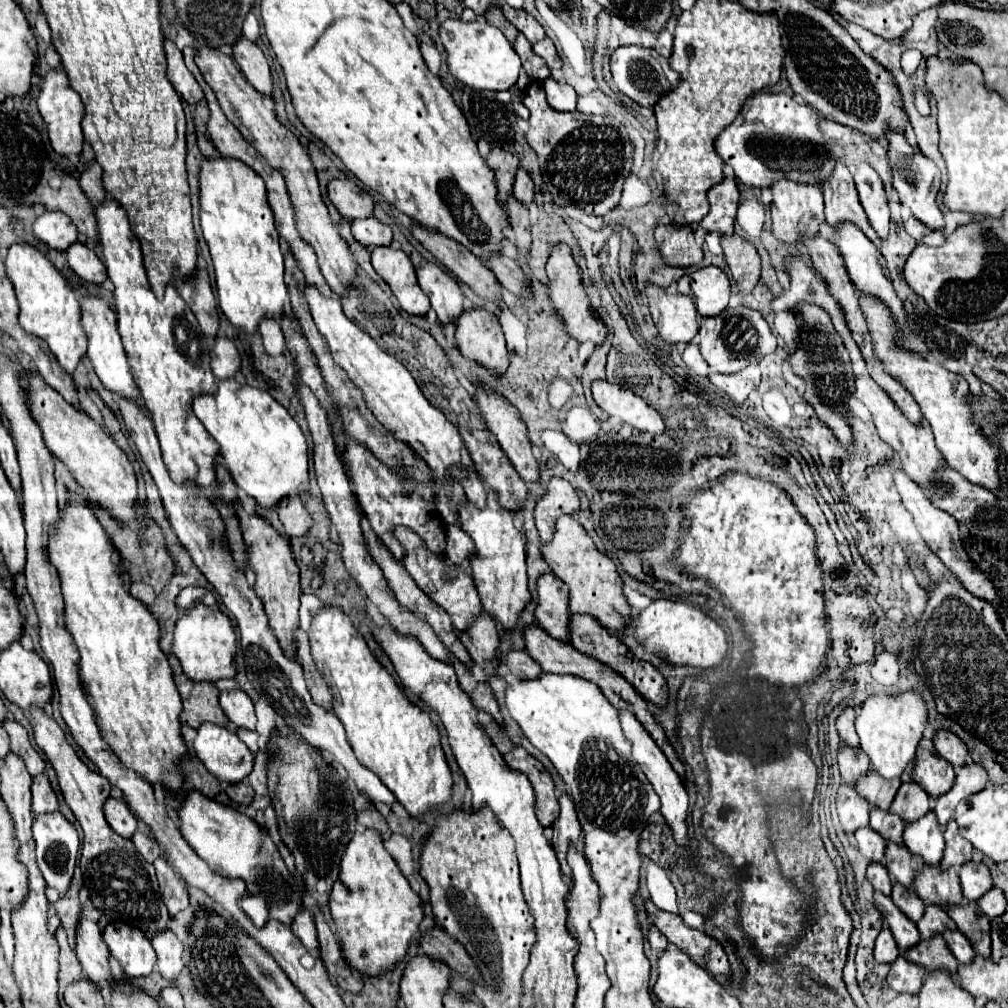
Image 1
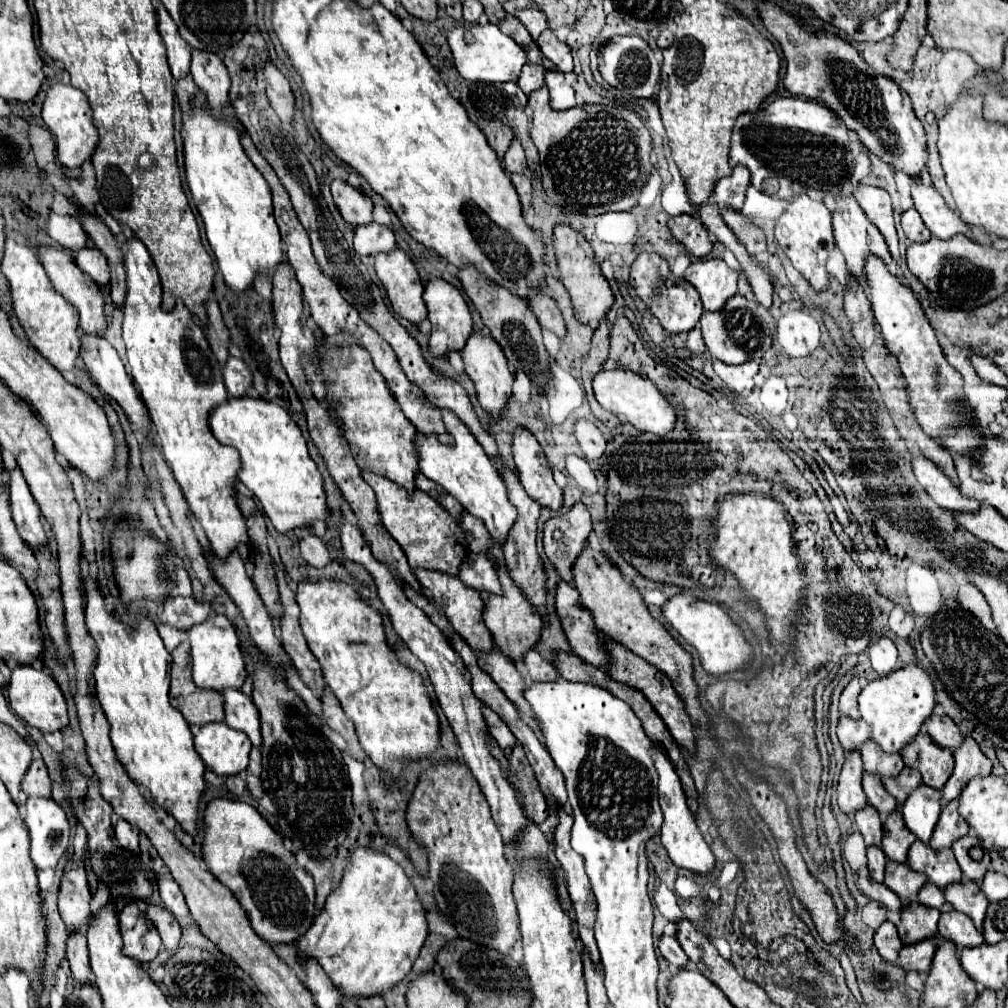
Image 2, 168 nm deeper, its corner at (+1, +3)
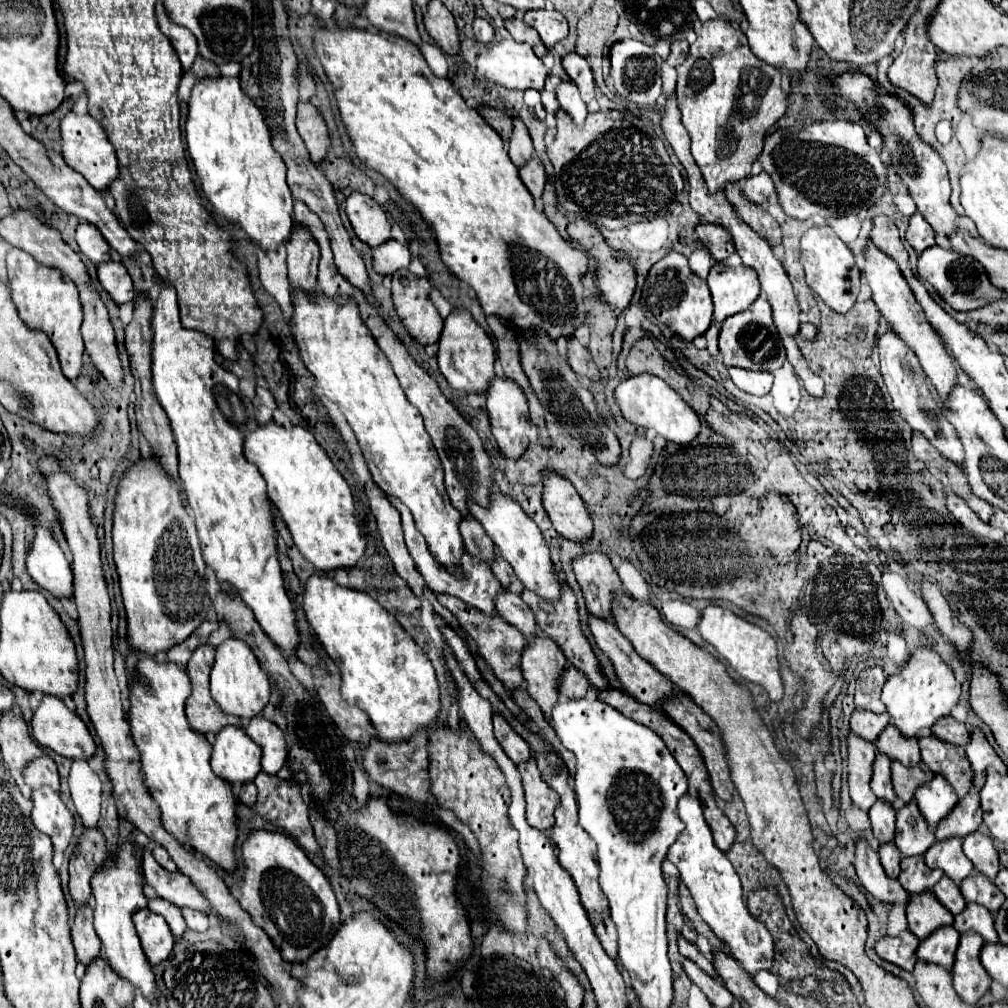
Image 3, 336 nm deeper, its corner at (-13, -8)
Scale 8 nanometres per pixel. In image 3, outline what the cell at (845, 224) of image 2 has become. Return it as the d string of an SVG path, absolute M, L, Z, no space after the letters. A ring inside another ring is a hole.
M867 240L867 248L863 252L863 262L861 262L861 280L869 286L871 290L871 298L877 304L883 320L895 330L895 334L907 344L911 346L911 350L917 354L927 378L933 382L933 386L937 388L941 398L947 398L947 394L951 392L951 388L955 386L957 380L957 368L955 362L949 358L945 344L941 340L939 334L935 334L933 326L927 322L923 308L919 306L919 302L915 300L915 296L911 294L911 288L907 286L907 280L903 278L899 266L895 264L895 260L885 254L881 248L877 248L873 244L873 240Z

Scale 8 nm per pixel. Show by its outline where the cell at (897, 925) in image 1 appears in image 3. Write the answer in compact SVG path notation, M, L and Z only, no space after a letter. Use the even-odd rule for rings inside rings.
M859 840L857 846L855 846L853 866L857 870L861 886L875 900L879 900L883 904L903 904L903 906L909 902L907 890L903 890L903 886L899 886L897 880L891 880L885 874L877 852L873 852L869 848L869 844L863 842L863 840Z

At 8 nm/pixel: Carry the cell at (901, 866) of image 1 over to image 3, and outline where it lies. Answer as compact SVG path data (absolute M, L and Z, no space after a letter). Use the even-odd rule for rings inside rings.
M915 802L897 810L895 846L903 856L921 856L931 848L933 842L935 834L933 830L929 830L927 822L923 822L923 816L919 814Z

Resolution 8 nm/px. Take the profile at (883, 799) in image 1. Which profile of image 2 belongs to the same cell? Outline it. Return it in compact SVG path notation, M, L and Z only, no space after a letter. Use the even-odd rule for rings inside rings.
M873 739L865 741L865 747L861 747L861 757L865 763L865 771L877 773L881 777L895 777L903 769L901 755L899 753L885 755L885 751L881 751L881 747L873 743Z

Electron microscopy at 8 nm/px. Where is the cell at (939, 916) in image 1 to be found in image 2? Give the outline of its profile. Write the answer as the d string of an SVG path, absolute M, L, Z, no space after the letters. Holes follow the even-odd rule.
M927 881L925 887L917 893L917 899L919 899L923 905L935 907L935 909L939 909L939 911L951 911L951 909L953 909L951 903L945 899L943 891L937 889L937 885L935 885L935 883L929 883L929 881Z

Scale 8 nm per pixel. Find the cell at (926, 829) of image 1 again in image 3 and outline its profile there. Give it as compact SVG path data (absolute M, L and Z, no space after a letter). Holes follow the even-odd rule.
M935 776L931 784L927 786L919 786L919 790L915 792L915 800L919 804L919 810L923 814L923 818L927 820L927 824L935 830L937 824L955 808L955 804L959 802L957 794L951 790L951 786L947 786L947 782L943 782L943 778Z

